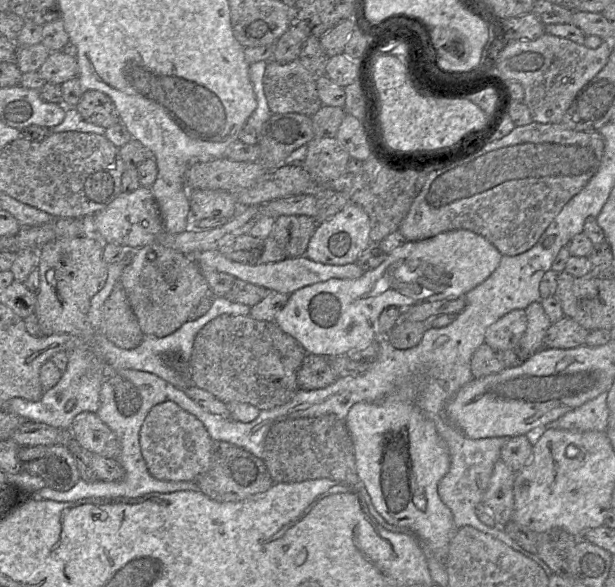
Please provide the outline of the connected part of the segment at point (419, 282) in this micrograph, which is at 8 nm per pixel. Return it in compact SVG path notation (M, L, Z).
M452 230L419 241L406 241L378 267L359 278L333 278L293 292L274 322L300 343L307 354L347 355L367 348L379 338L378 320L385 308L408 308L465 296L496 270L501 257L486 238L470 230Z

